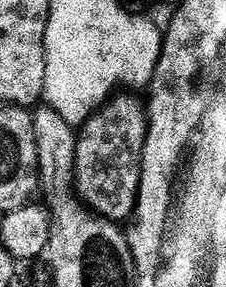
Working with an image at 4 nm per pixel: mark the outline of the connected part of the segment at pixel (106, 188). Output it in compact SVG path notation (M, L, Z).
M114 95L106 101L93 115L87 117L78 137L78 145L73 146L74 160L72 162L72 181L76 186L79 198L95 214L103 218L111 217L114 221L122 221L135 212L138 204L138 183L140 180L140 162L142 160L142 144L146 141L146 126L148 124L148 113L137 101L137 96L118 97Z

